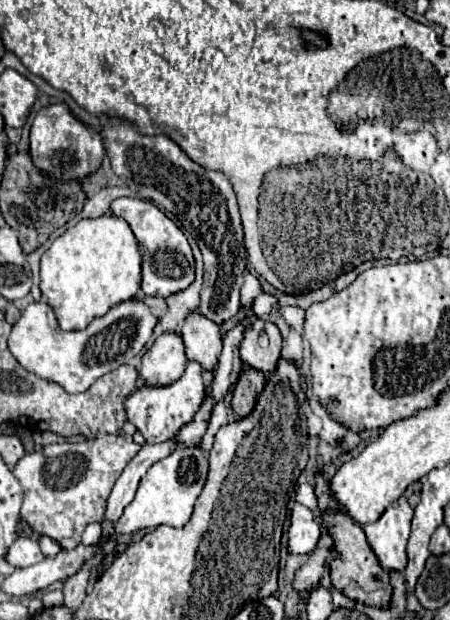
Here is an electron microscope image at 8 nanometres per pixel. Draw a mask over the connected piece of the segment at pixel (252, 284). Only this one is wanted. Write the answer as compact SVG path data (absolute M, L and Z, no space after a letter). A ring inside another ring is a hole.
M244 271L244 285L242 285L242 297L240 297L242 305L248 307L248 305L252 303L252 299L254 299L256 295L260 295L260 293L262 293L262 289L260 289L258 277L254 277L252 273Z

